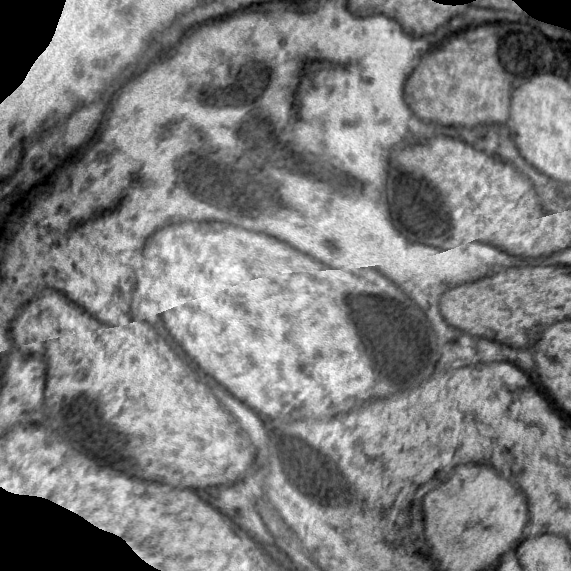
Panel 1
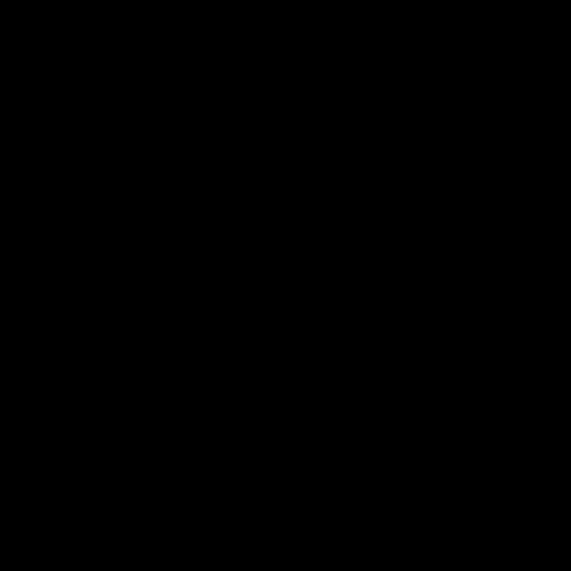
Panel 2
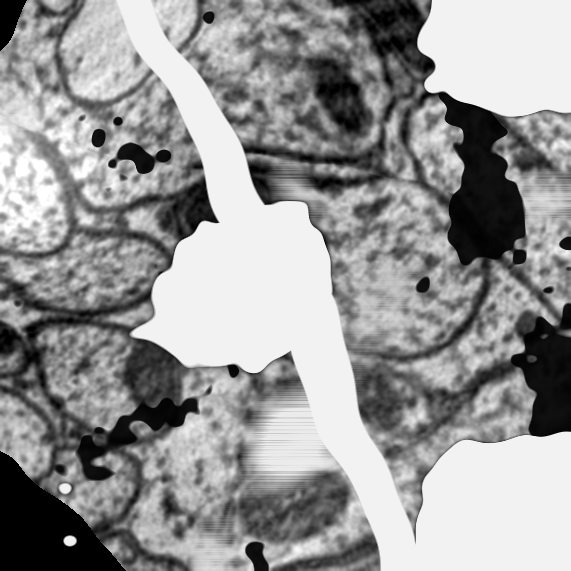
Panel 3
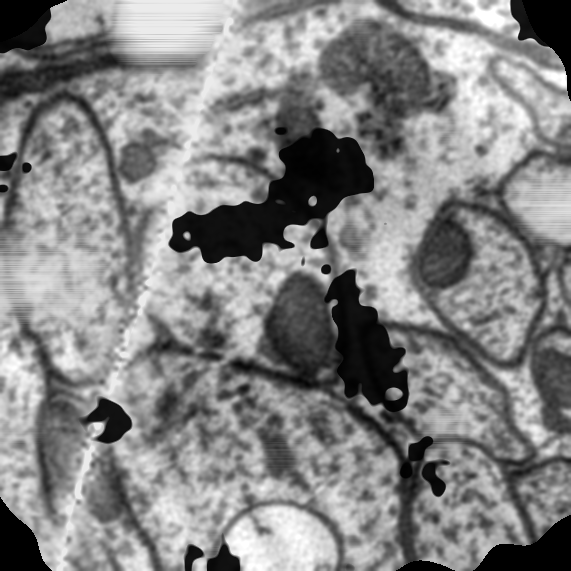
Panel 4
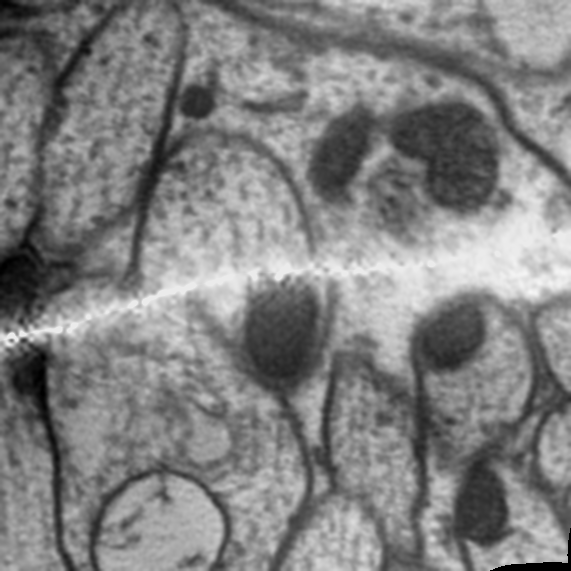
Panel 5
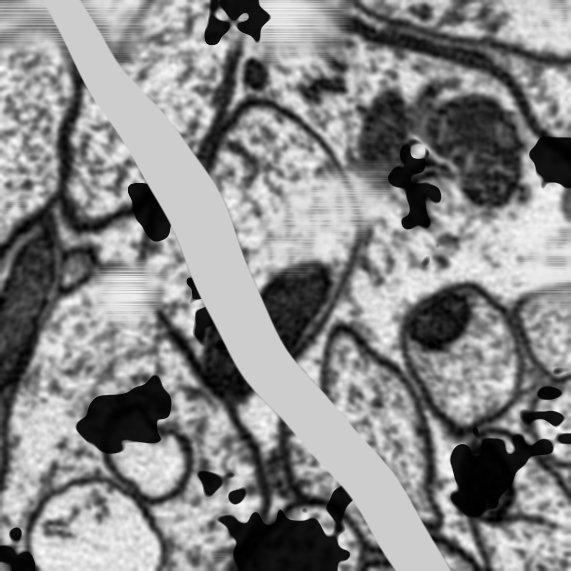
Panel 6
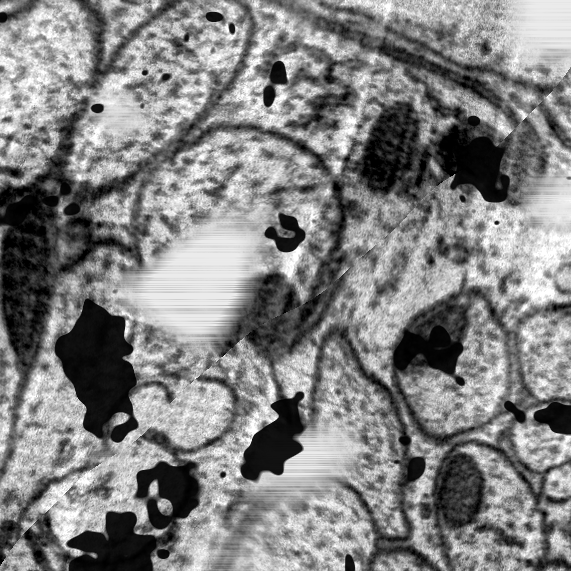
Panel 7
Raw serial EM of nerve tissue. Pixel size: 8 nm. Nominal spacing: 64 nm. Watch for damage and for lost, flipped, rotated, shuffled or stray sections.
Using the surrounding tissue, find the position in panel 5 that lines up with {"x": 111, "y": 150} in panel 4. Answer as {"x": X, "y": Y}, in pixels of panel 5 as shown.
{"x": 177, "y": 80}

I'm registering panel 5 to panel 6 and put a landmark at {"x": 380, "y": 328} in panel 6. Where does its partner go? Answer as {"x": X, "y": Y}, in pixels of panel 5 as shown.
{"x": 389, "y": 341}

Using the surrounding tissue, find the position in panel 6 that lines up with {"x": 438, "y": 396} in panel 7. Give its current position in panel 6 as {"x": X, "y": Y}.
{"x": 452, "y": 369}

